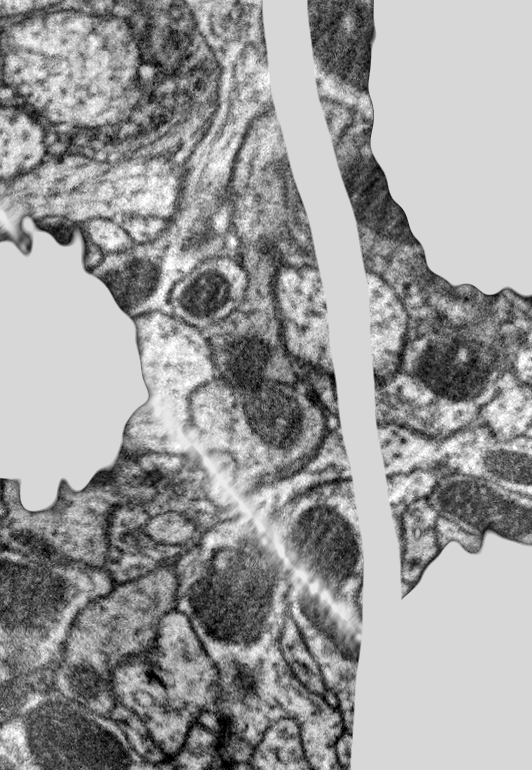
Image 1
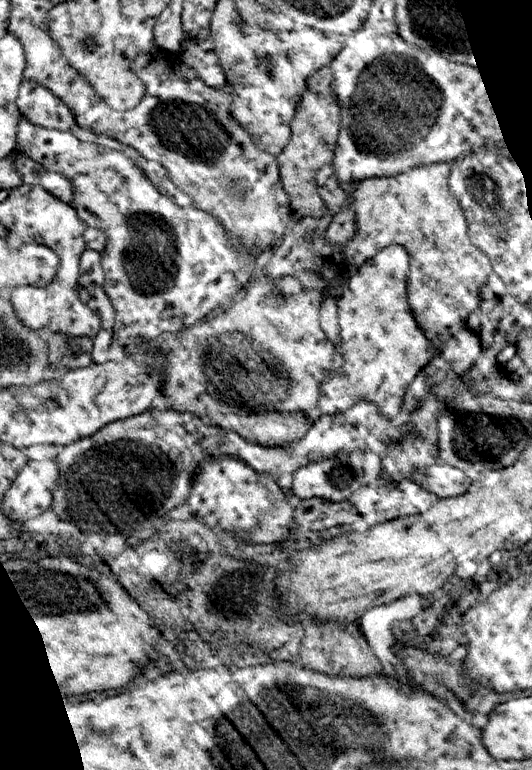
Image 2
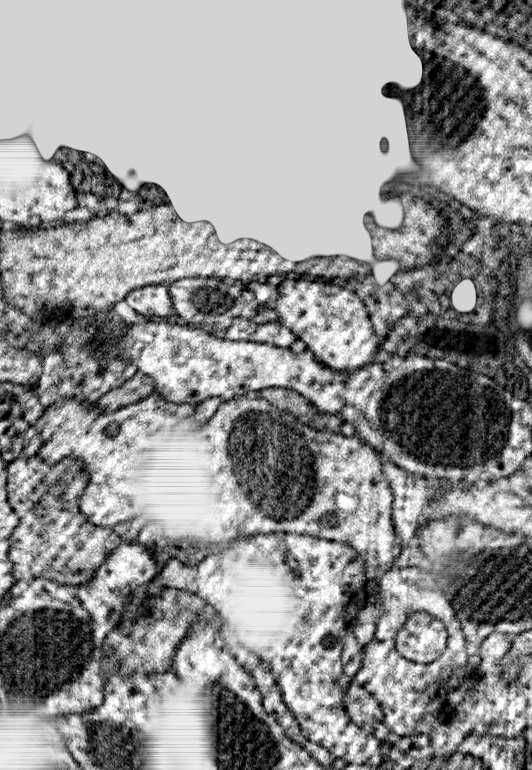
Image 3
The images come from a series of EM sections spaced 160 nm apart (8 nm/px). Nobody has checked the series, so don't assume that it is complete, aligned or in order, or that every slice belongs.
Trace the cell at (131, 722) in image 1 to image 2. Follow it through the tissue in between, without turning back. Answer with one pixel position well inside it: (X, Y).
(255, 13)

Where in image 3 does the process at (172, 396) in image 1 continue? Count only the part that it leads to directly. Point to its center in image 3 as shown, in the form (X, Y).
(126, 445)

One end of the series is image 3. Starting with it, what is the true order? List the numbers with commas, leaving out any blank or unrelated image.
3, 2, 1

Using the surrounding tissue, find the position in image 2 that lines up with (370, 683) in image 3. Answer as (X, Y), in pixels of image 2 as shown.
(69, 214)

